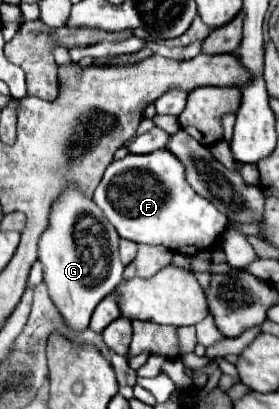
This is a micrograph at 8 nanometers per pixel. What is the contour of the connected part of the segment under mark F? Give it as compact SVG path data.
M169 150L145 156L127 154L121 160L113 160L93 200L121 238L137 244L161 244L181 254L211 250L229 222L225 214L187 184L183 164Z

